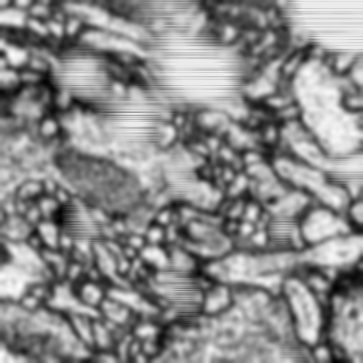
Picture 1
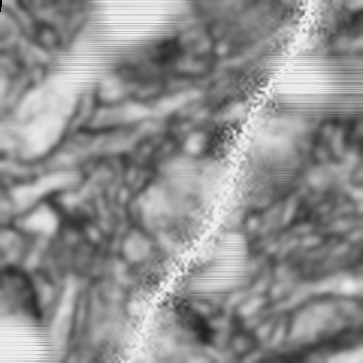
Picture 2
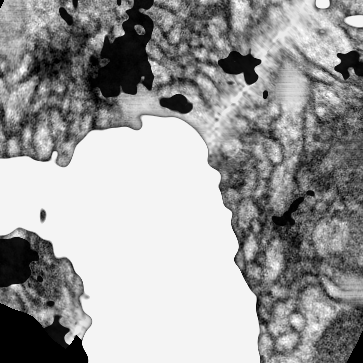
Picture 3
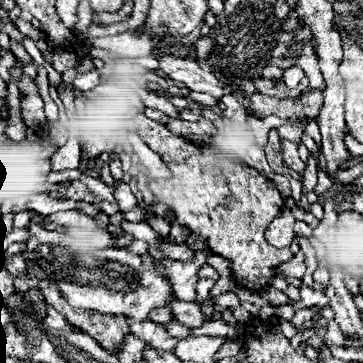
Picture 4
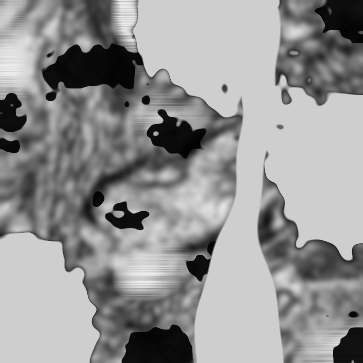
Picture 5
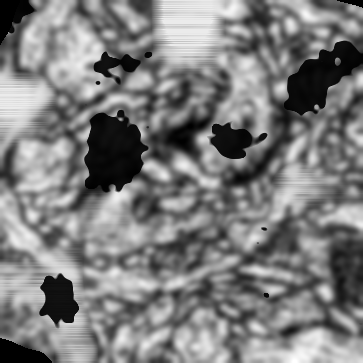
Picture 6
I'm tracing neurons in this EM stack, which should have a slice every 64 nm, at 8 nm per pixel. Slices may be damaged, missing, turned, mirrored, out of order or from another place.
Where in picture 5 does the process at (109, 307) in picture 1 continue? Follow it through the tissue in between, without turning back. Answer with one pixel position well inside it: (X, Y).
(186, 302)

